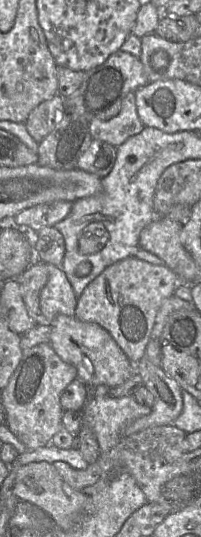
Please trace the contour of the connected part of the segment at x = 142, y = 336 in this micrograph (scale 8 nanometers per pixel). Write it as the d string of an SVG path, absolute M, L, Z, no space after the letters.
M130 256L108 267L96 277L78 298L75 317L104 328L125 353L137 364L145 357L156 315L162 303L174 295L179 277L164 265L154 265Z

